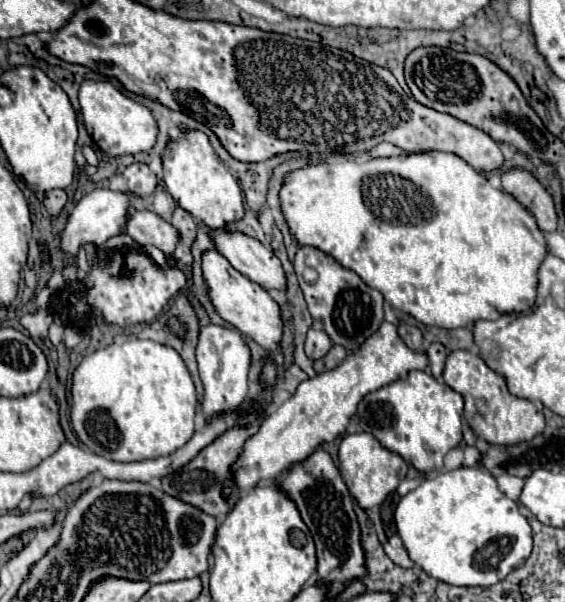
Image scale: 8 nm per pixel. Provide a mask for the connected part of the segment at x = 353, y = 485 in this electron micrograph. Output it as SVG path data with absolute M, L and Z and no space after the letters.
M368 432L344 436L338 448L338 456L340 456L340 472L344 476L344 482L350 494L360 504L360 508L364 510L372 506L380 506L386 500L386 496L398 488L398 484L406 478L408 472L408 464L398 454L380 446L378 440Z

